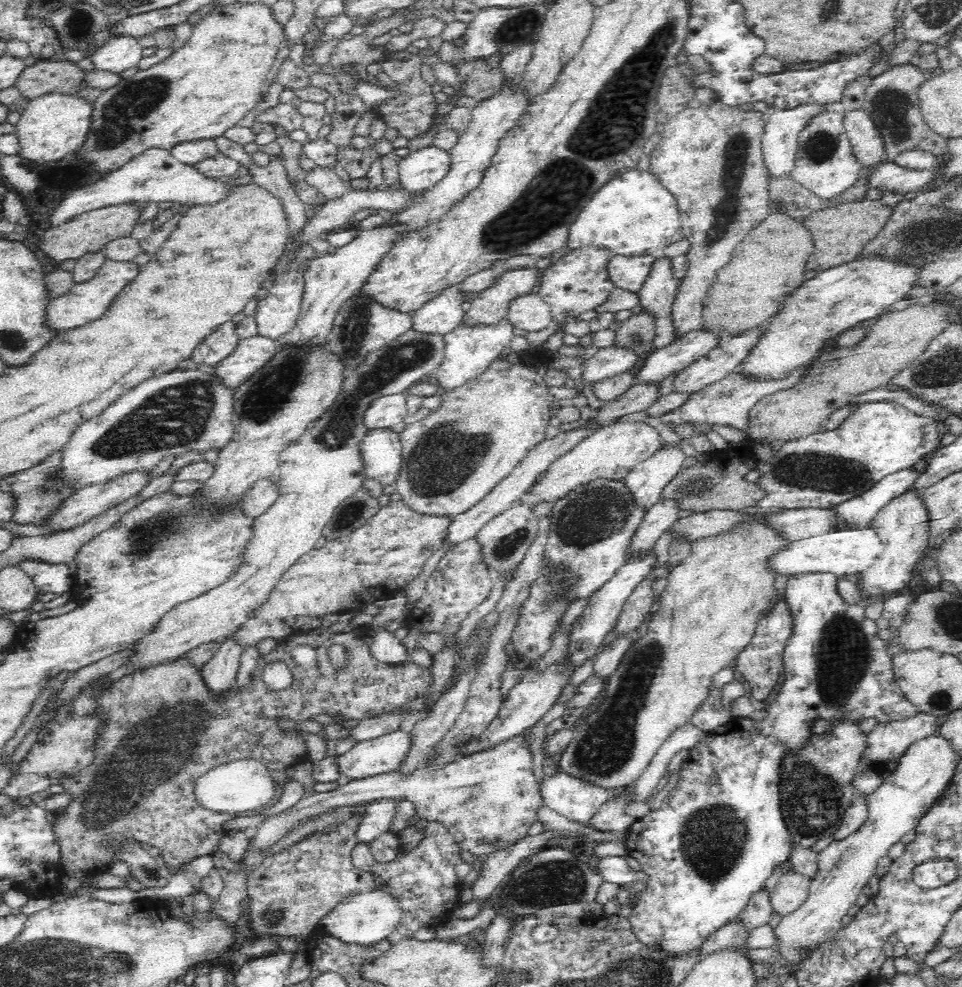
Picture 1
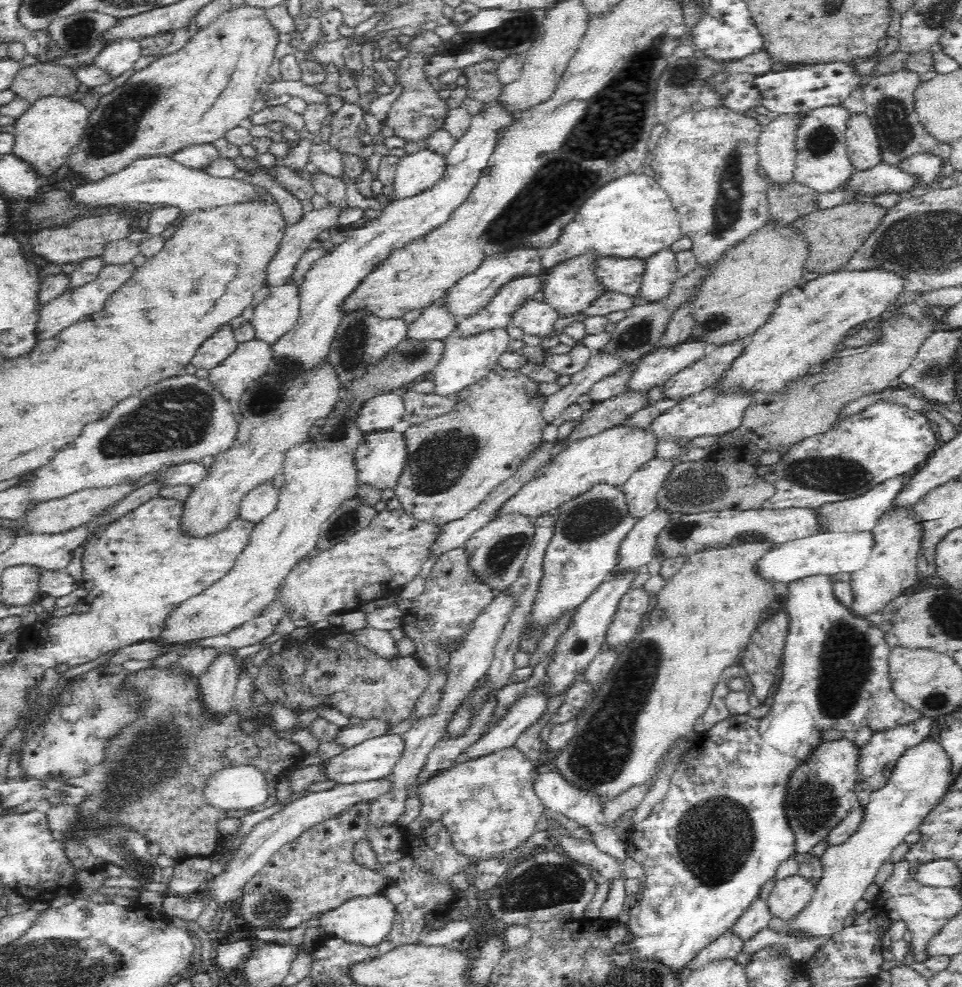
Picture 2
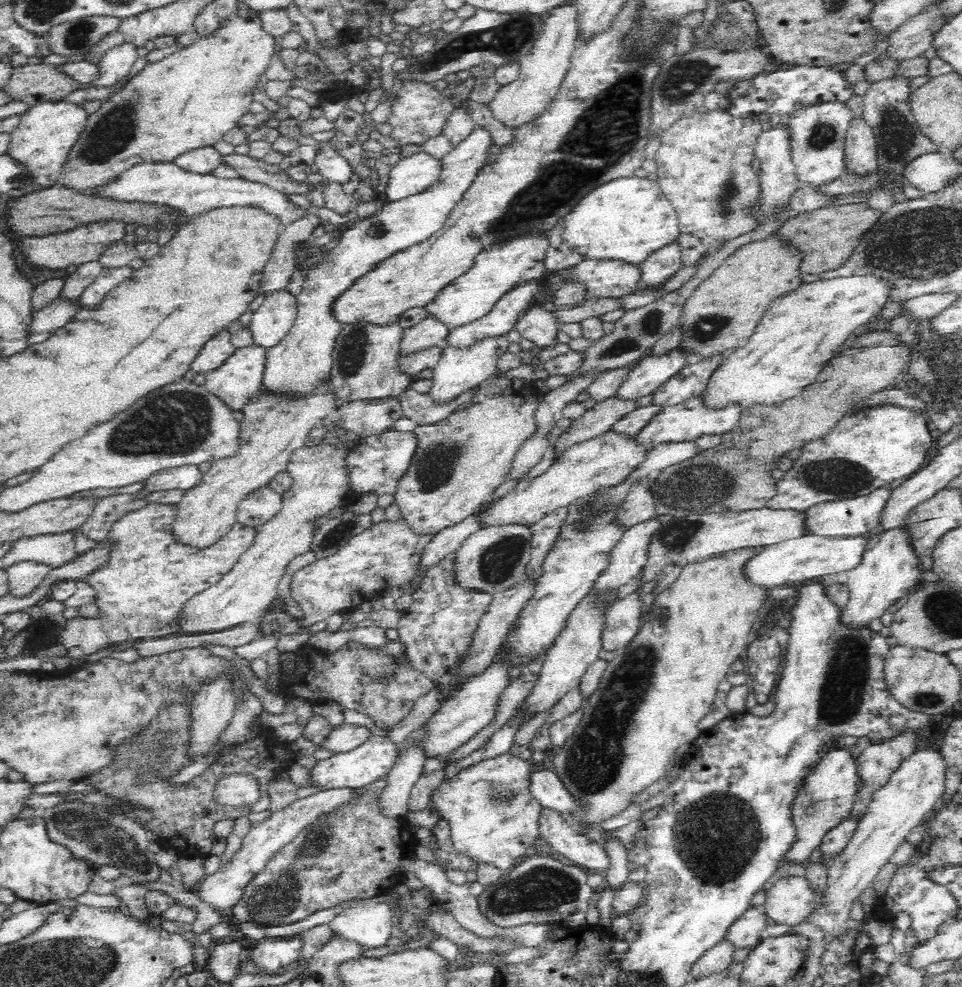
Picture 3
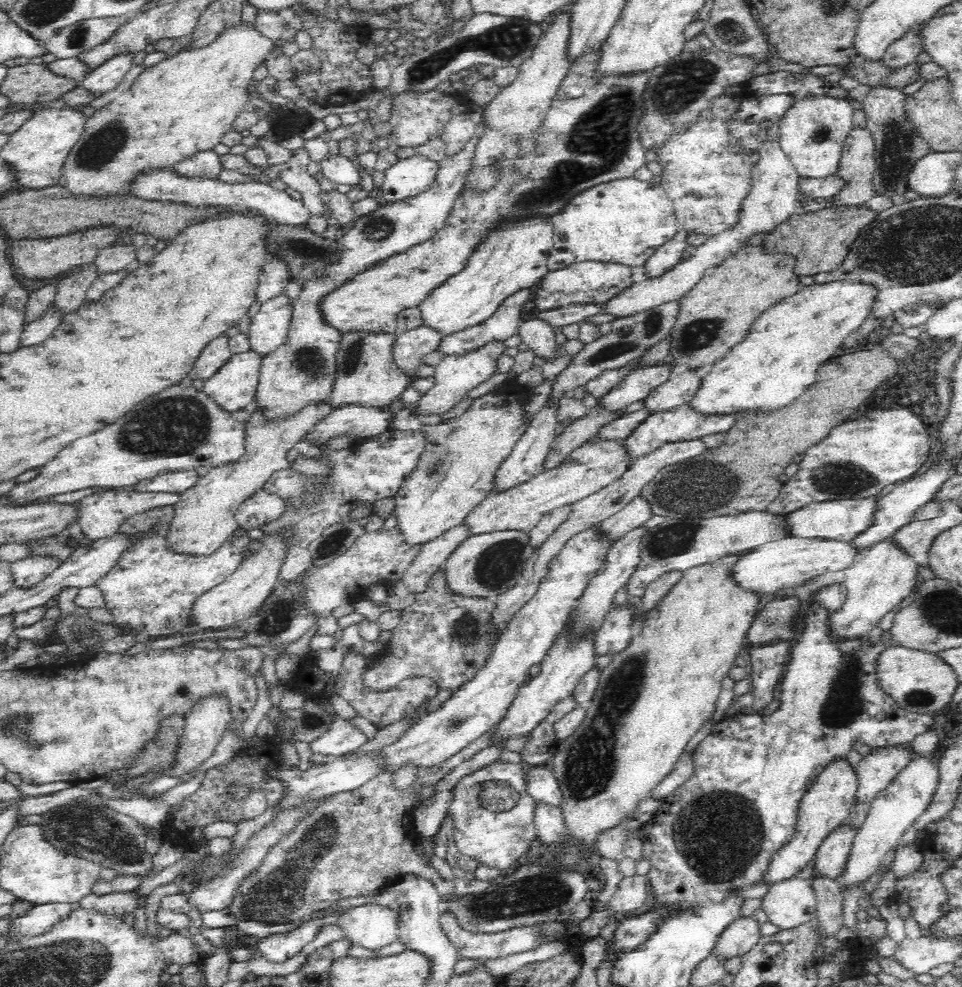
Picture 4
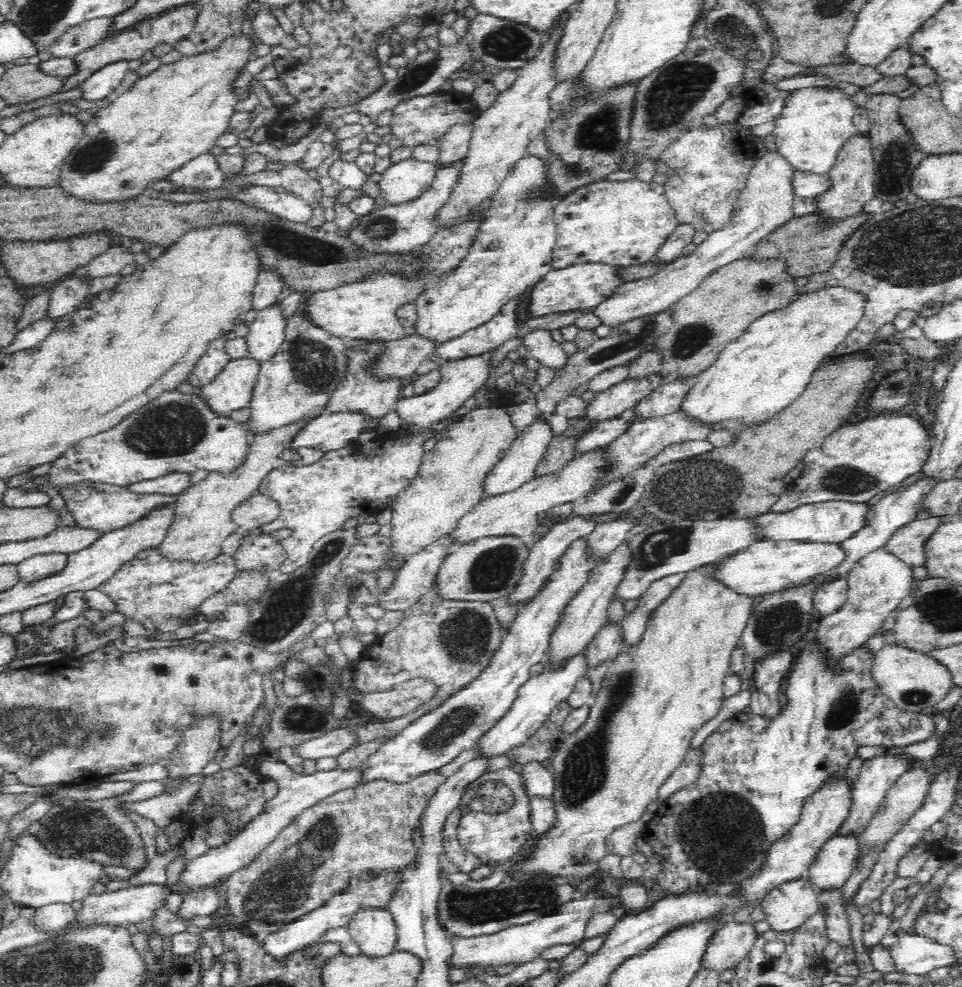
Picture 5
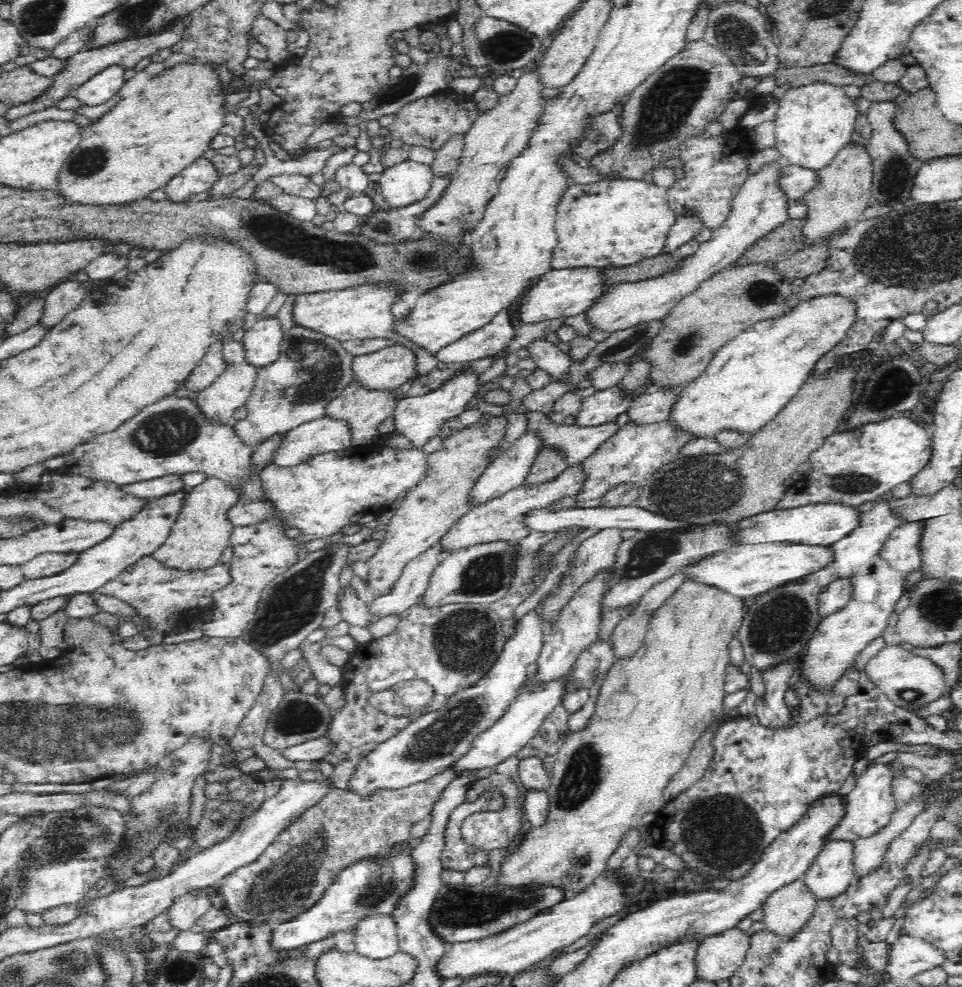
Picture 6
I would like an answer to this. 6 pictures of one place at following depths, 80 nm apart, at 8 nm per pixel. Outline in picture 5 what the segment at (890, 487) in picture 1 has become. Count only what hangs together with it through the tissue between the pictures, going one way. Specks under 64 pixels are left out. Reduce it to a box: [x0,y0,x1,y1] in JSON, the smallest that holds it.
[756,500,870,544]

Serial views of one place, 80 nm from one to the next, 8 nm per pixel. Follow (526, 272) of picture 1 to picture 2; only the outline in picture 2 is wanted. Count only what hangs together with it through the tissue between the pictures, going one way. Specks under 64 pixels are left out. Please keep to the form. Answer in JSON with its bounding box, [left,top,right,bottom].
[457,275,543,336]

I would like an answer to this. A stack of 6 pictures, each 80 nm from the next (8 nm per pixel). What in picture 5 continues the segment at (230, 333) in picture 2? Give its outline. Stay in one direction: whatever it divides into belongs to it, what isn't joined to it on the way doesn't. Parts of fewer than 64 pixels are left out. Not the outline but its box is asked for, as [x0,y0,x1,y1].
[187,337,231,387]

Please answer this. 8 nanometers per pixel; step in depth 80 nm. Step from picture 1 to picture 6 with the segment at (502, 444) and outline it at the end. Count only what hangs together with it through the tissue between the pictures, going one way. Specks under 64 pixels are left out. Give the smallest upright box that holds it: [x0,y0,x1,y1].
[365,412,508,596]

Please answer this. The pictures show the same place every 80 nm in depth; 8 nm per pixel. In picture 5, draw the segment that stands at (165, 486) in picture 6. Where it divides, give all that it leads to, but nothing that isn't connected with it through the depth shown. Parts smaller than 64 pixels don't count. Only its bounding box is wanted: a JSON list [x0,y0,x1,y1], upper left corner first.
[128,473,190,494]

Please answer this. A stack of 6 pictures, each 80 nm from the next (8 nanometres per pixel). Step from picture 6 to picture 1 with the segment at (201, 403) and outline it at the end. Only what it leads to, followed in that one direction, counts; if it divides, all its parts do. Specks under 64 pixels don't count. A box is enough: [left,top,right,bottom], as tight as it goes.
[214,336,278,390]

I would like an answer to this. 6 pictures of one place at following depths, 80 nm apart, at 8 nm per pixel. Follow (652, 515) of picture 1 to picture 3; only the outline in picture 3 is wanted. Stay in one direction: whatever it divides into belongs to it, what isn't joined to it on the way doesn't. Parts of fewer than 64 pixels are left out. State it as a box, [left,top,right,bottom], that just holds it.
[592,514,662,591]

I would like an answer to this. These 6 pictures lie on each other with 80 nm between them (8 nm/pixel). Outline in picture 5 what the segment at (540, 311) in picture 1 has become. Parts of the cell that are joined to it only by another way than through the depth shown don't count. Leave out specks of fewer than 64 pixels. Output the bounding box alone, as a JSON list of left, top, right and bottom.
[522,328,569,371]

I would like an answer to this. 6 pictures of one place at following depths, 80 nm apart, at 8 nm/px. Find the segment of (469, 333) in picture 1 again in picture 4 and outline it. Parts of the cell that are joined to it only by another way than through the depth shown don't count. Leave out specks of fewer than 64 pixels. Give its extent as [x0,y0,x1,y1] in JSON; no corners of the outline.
[420,341,507,413]

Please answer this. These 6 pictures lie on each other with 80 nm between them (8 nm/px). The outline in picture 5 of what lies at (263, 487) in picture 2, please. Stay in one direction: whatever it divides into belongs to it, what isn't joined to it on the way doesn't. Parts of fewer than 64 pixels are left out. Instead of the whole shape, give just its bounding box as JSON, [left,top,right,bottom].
[231,493,280,530]

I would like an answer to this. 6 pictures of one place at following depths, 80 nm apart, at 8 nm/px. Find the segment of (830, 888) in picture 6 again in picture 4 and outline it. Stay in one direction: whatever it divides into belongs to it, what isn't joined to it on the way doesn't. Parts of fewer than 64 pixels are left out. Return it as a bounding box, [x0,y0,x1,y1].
[814,823,857,878]

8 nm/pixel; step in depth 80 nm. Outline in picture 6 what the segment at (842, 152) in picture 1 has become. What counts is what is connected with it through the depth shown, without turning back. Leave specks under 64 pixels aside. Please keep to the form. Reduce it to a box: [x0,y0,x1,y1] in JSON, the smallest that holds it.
[775,82,858,172]

